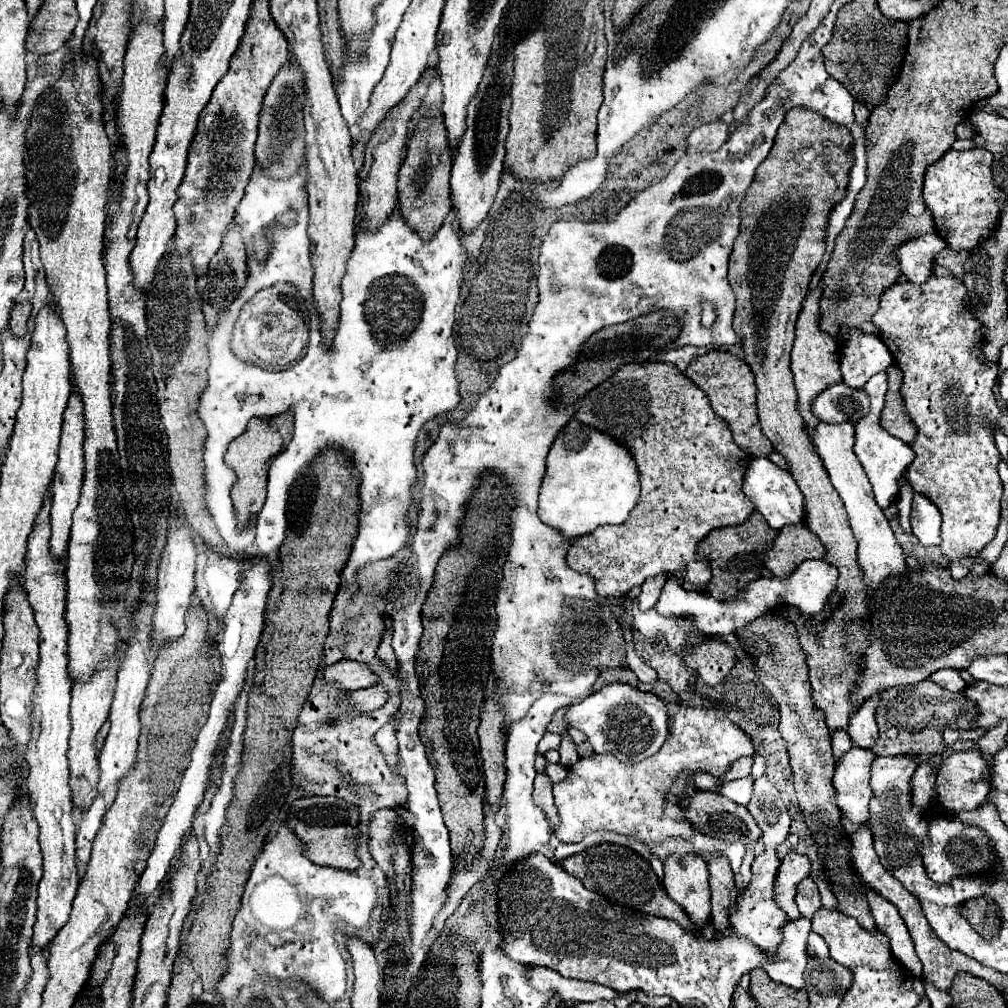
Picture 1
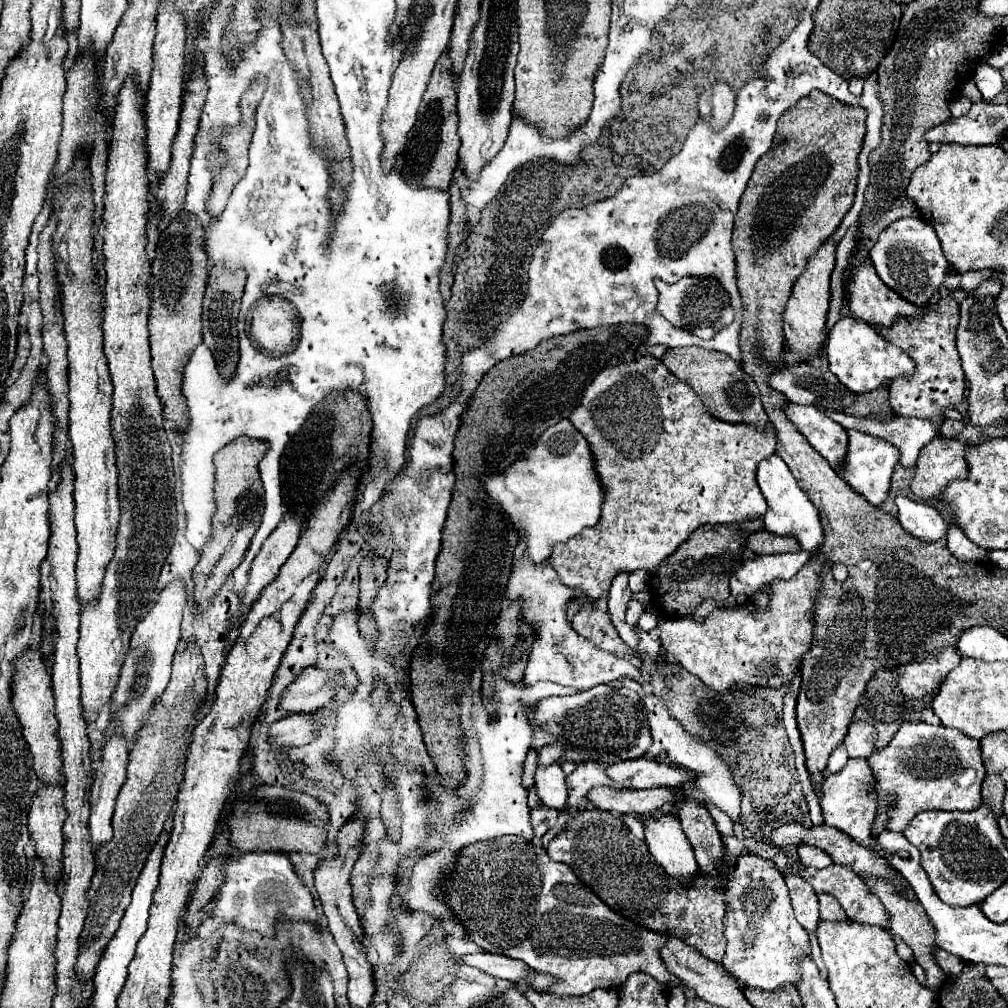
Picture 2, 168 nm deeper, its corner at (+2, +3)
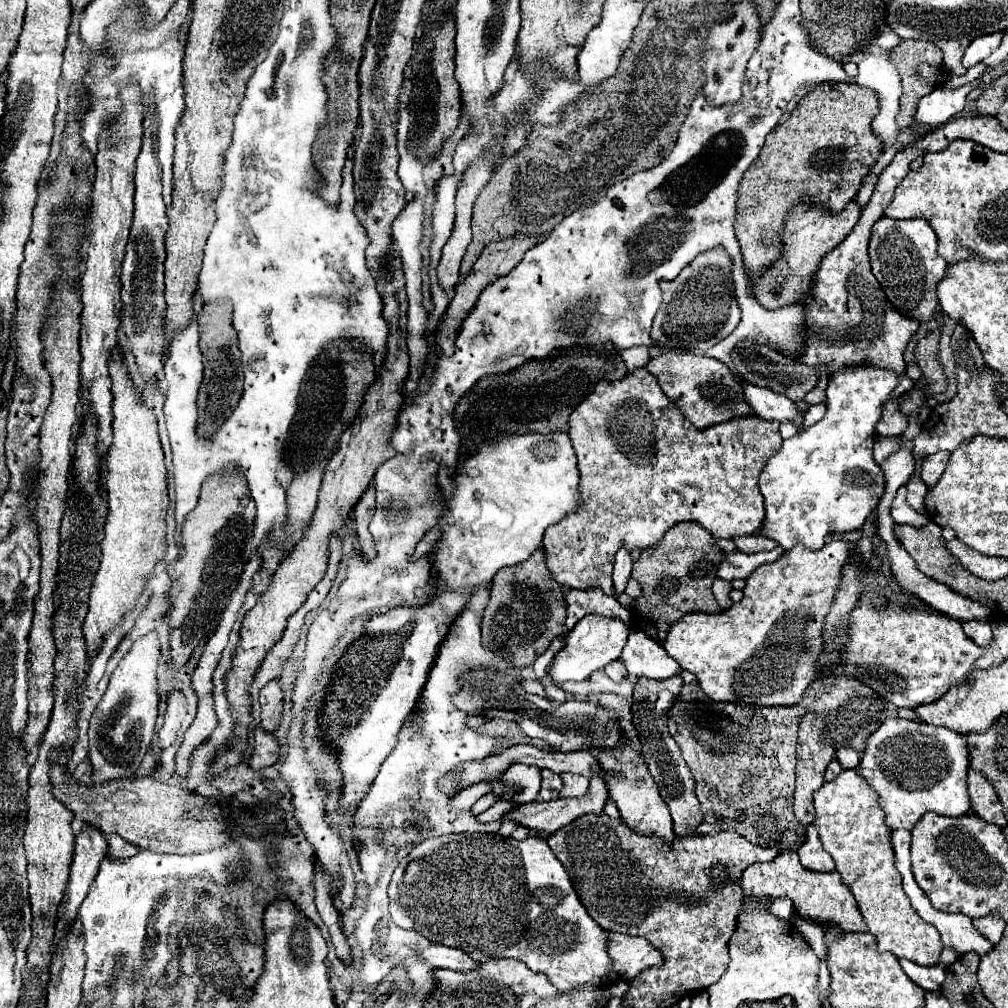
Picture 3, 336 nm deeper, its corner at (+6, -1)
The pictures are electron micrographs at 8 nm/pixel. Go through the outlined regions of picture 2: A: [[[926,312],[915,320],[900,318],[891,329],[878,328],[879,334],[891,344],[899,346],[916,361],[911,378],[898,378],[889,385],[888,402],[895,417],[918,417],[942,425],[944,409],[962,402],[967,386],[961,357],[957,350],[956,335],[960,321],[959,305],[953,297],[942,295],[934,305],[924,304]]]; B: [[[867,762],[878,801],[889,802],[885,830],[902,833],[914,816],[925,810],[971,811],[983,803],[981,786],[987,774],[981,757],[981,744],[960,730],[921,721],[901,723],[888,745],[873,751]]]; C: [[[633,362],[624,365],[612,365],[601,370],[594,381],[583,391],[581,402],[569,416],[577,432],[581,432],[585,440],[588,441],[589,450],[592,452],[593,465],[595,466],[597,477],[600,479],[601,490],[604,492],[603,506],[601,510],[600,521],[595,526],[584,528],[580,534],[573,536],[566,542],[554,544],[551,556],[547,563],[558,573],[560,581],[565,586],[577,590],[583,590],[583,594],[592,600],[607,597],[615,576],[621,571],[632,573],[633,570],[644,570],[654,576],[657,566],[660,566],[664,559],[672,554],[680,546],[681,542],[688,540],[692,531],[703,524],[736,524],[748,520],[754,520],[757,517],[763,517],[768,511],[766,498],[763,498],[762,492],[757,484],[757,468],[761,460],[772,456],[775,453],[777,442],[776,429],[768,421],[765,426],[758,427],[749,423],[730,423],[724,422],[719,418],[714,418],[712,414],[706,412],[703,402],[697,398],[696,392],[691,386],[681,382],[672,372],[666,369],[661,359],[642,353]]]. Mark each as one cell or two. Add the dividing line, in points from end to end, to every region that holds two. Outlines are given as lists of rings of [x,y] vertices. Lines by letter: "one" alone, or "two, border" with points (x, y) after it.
A: one
B: one
C: one

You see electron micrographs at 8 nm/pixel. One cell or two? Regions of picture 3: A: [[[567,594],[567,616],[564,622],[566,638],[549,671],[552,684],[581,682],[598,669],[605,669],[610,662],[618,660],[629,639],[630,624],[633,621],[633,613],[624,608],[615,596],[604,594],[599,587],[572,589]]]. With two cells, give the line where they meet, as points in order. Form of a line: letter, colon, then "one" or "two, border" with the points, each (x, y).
A: two, border (629, 625), (618, 616), (610, 617), (589, 614), (582, 617), (566, 632)

